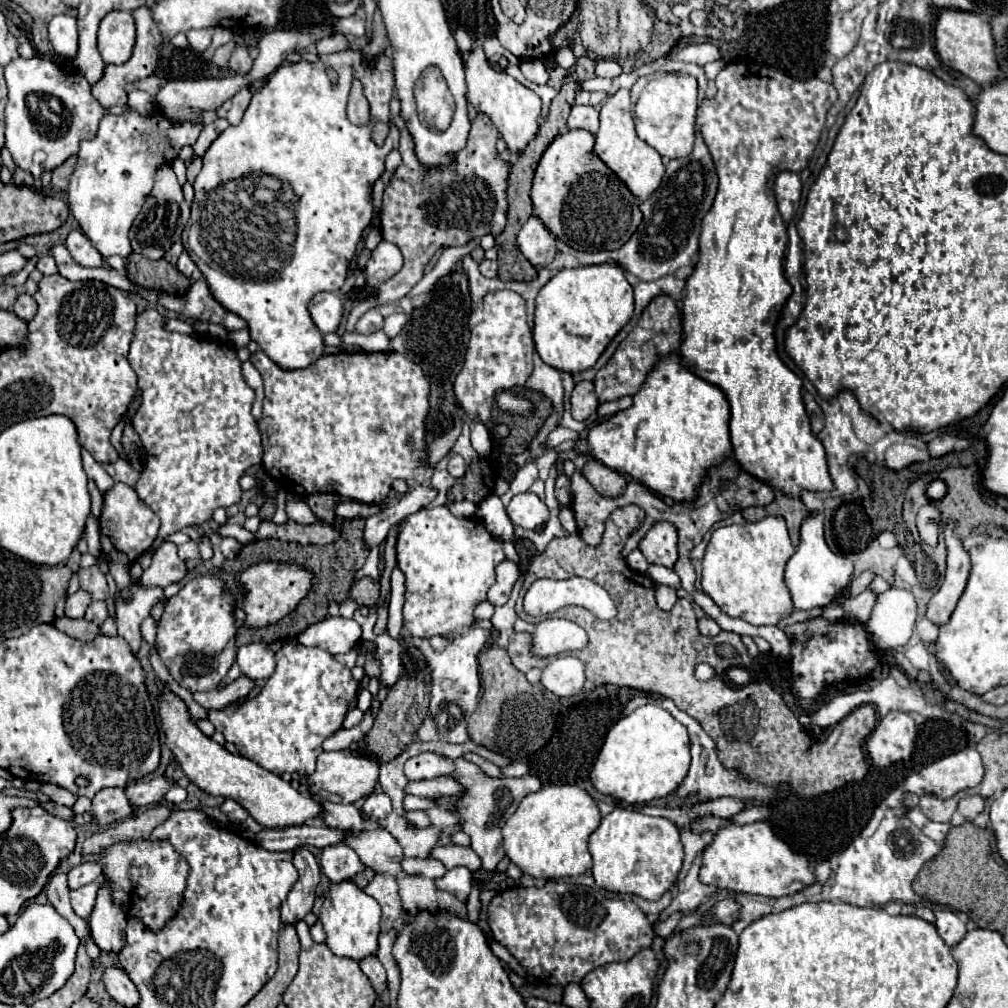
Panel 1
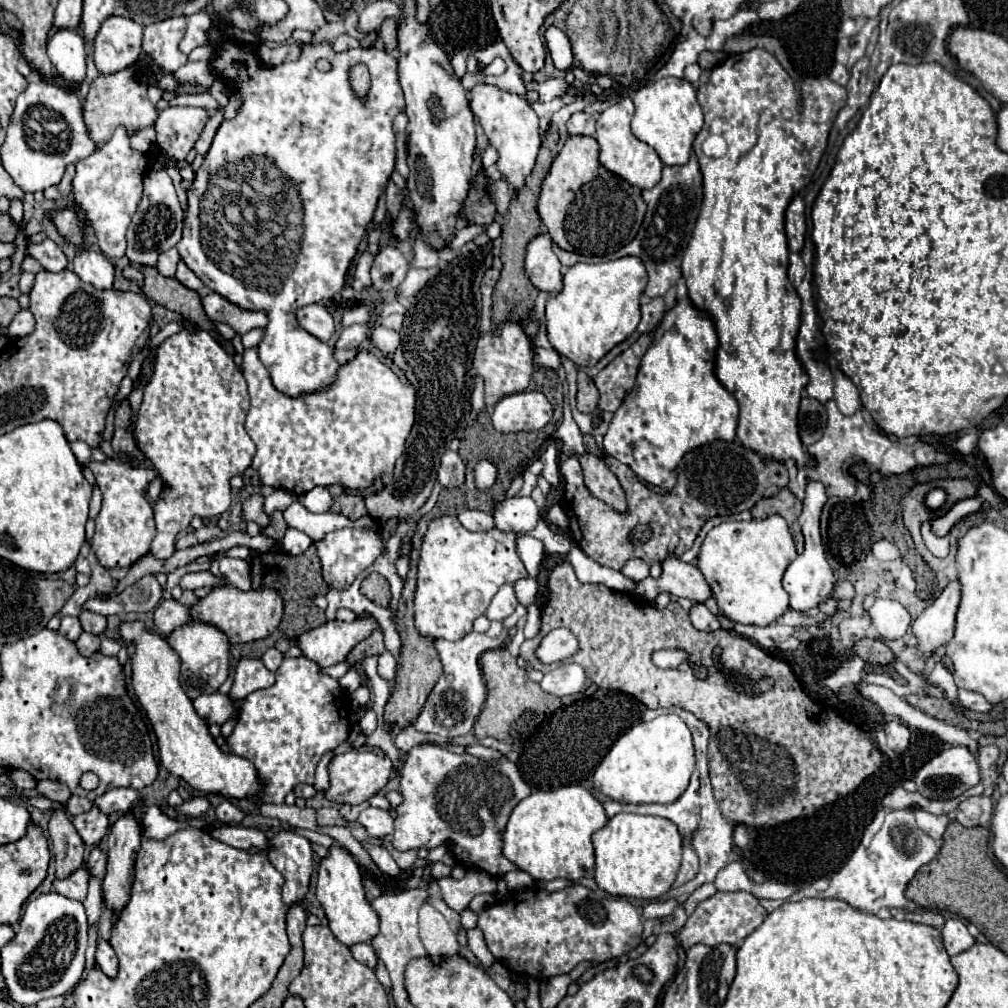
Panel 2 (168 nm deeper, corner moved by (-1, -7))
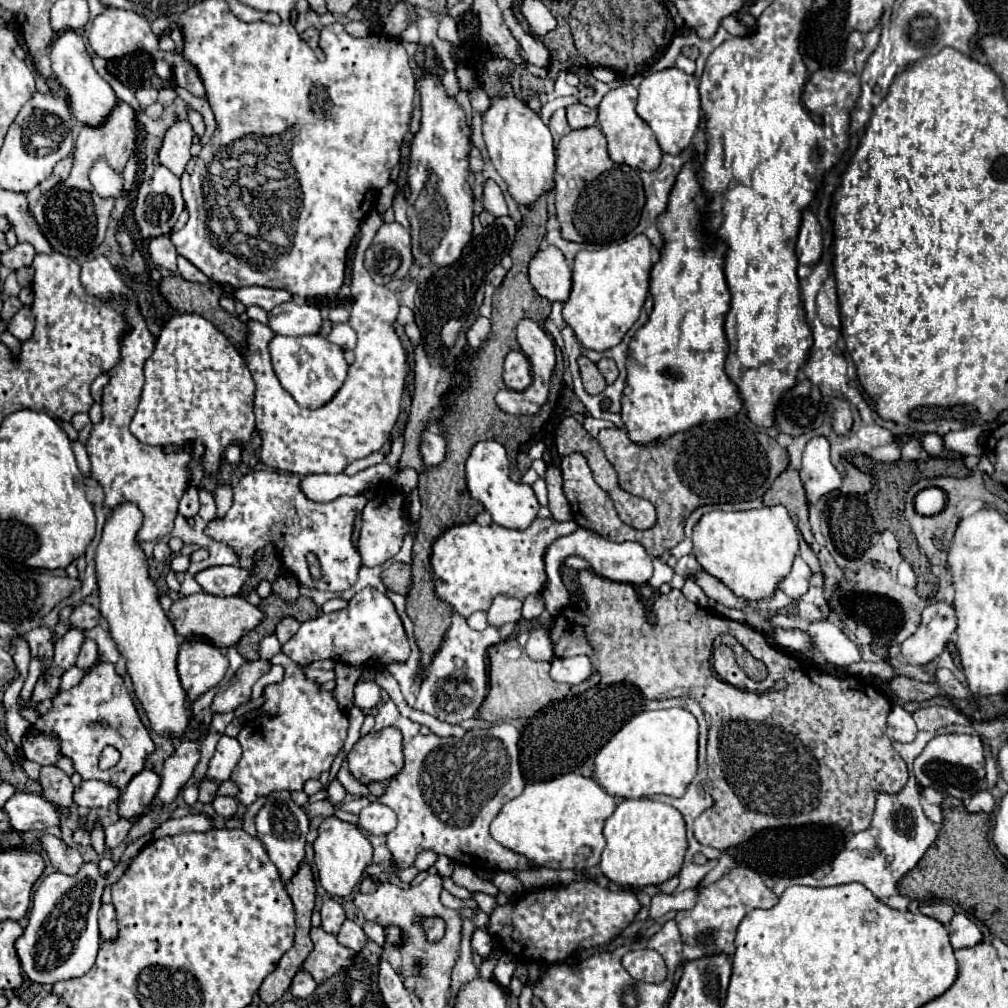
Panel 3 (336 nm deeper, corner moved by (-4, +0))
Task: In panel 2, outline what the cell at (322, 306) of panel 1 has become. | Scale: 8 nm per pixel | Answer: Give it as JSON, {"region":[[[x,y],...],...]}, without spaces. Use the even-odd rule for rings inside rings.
{"region":[[[306,305],[296,311],[298,325],[320,341],[328,341],[334,333],[334,321],[324,305]]]}

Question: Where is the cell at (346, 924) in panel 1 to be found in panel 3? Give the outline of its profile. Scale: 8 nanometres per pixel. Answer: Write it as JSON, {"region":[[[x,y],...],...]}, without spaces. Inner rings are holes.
{"region":[[[329,816],[323,820],[313,848],[315,848],[315,864],[321,886],[325,888],[327,894],[341,898],[349,896],[353,888],[361,882],[361,874],[371,864],[371,854],[373,854],[367,836],[357,826],[341,822],[337,816]]]}

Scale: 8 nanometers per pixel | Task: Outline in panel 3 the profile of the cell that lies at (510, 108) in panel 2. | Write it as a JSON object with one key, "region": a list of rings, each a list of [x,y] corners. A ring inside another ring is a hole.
{"region":[[[517,96],[491,98],[491,106],[483,114],[483,138],[491,162],[495,164],[499,176],[509,186],[509,194],[517,204],[531,206],[541,194],[553,188],[555,148],[551,132],[539,118],[539,114],[535,114],[521,98]]]}

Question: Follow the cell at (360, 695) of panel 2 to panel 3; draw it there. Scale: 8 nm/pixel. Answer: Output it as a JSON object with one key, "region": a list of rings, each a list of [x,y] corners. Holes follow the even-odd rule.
{"region":[[[359,682],[355,686],[355,704],[359,708],[373,708],[379,702],[379,686],[375,682]]]}

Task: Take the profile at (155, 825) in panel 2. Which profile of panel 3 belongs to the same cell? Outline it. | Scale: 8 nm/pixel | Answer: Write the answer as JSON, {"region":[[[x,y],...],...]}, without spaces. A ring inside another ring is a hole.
{"region":[[[153,832],[143,834],[133,840],[119,866],[103,878],[97,864],[87,862],[77,876],[65,876],[61,872],[49,874],[33,894],[33,906],[29,912],[29,924],[25,932],[17,938],[15,950],[23,968],[23,974],[33,984],[49,984],[53,986],[59,980],[73,980],[87,974],[95,962],[99,950],[99,928],[97,928],[97,912],[101,908],[101,894],[105,884],[113,884],[125,870],[131,856],[137,856],[139,850],[153,840]]]}

